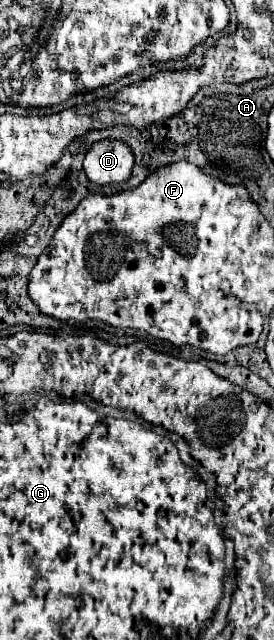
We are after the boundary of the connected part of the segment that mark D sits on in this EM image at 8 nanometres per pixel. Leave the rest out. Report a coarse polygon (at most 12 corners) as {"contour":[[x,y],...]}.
{"contour":[[117,139],[93,143],[83,161],[89,181],[121,183],[133,153]]}

